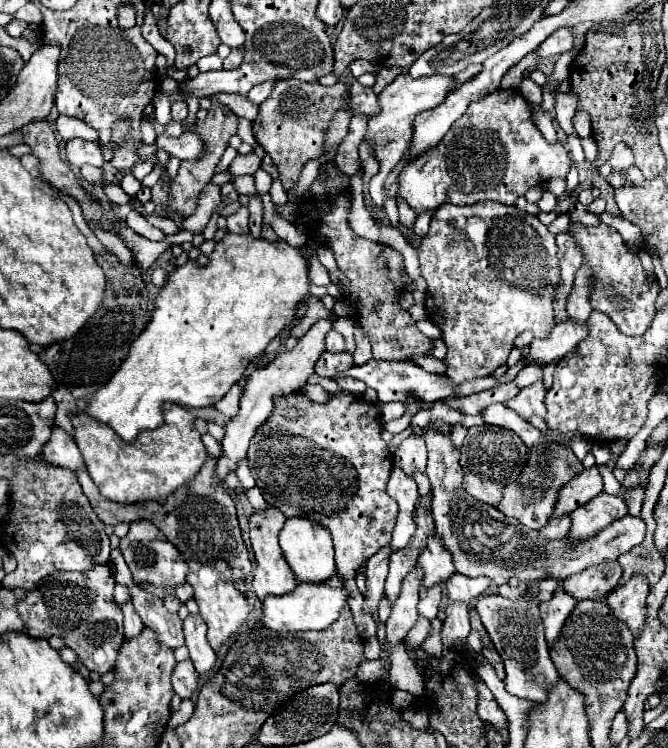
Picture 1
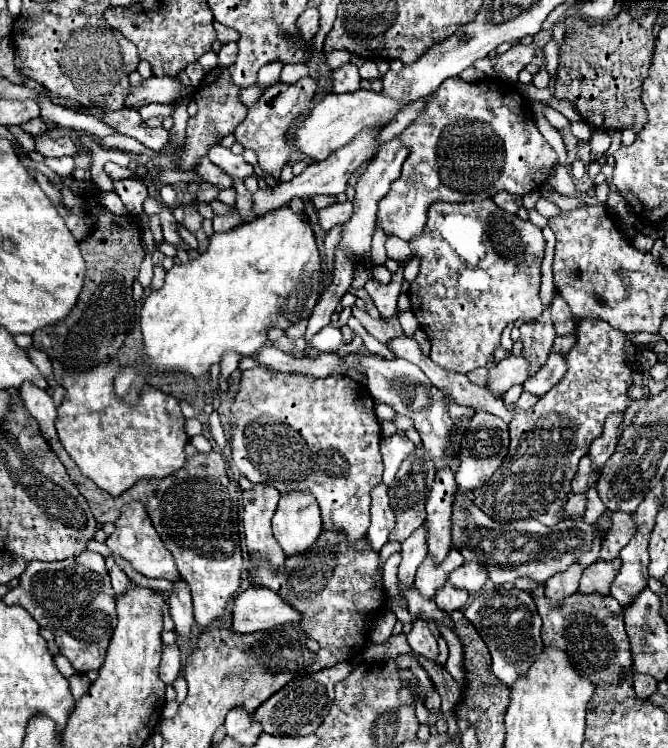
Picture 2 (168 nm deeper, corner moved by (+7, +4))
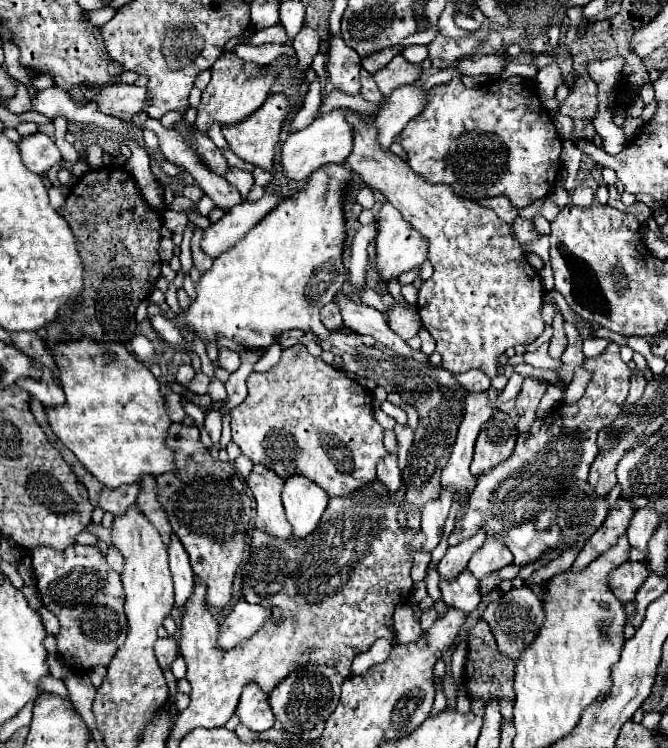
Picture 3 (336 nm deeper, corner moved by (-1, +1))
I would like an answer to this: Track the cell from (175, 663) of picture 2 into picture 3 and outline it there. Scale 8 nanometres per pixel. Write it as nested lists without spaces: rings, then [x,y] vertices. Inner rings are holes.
[[[169,636],[169,638],[159,638],[155,642],[155,656],[157,656],[157,662],[161,668],[169,668],[171,662],[175,660],[179,648],[177,648],[177,642]]]

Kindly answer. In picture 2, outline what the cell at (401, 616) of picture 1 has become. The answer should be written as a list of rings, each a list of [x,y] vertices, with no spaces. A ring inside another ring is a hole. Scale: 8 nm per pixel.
[[[425,525],[415,529],[403,543],[401,543],[401,565],[399,565],[399,583],[409,589],[413,587],[415,571],[427,557],[427,543],[425,543]]]

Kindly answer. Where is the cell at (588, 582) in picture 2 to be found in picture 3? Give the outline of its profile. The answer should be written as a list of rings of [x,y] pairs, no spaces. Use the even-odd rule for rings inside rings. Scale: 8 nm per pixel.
[[[625,562],[609,574],[609,580],[611,580],[609,586],[613,594],[623,604],[627,604],[635,598],[635,592],[639,590],[639,586],[647,576],[649,576],[649,570],[645,562]]]

